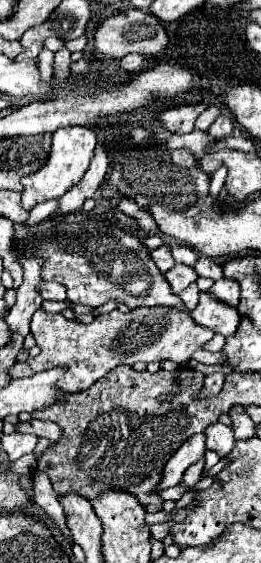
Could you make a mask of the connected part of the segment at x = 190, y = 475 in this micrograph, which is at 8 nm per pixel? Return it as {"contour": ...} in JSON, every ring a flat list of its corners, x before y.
{"contour":[[200,459,195,464,191,465,185,472,181,484,192,487,202,478,202,471,205,466,205,460]]}

